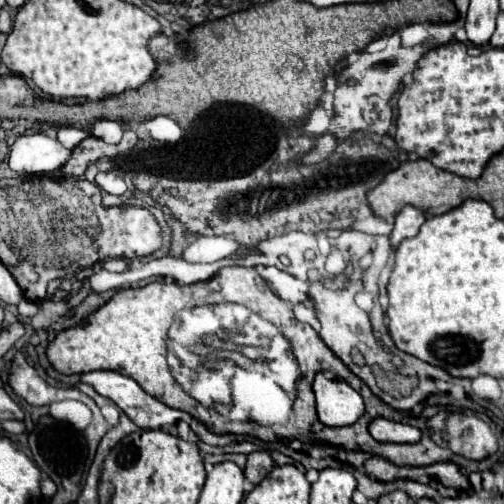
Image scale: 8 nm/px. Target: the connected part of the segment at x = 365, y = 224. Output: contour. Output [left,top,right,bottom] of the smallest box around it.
[355,214,393,236]

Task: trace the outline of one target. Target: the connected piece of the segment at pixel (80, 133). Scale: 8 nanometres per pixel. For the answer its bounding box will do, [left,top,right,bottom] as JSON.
[57,128,87,148]

